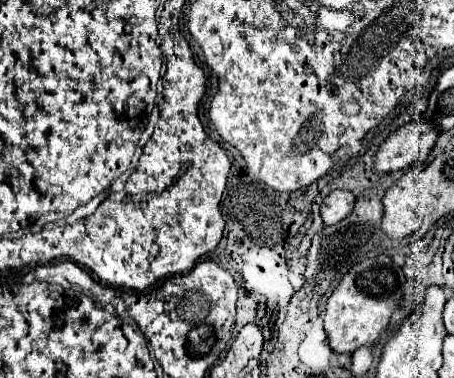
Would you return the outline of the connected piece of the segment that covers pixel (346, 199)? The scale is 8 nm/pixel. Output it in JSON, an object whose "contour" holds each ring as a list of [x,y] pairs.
{"contour":[[[331,191],[321,203],[321,219],[325,225],[343,221],[353,211],[355,195],[351,191]]]}

